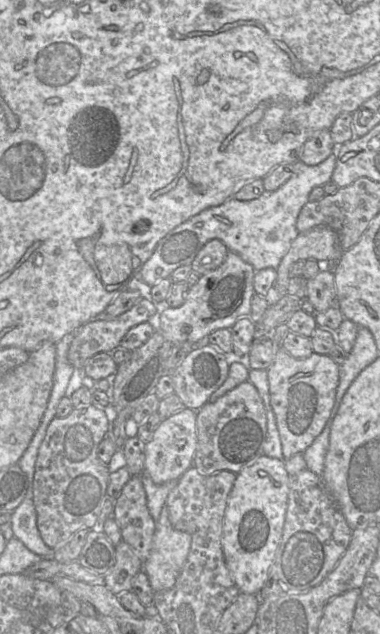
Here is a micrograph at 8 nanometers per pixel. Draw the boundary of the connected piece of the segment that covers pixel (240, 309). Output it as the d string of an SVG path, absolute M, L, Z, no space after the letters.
M228 252L224 262L215 270L203 274L189 289L184 303L175 308L159 311L158 330L170 342L201 343L218 329L230 329L241 317L249 317L255 269L238 254Z

